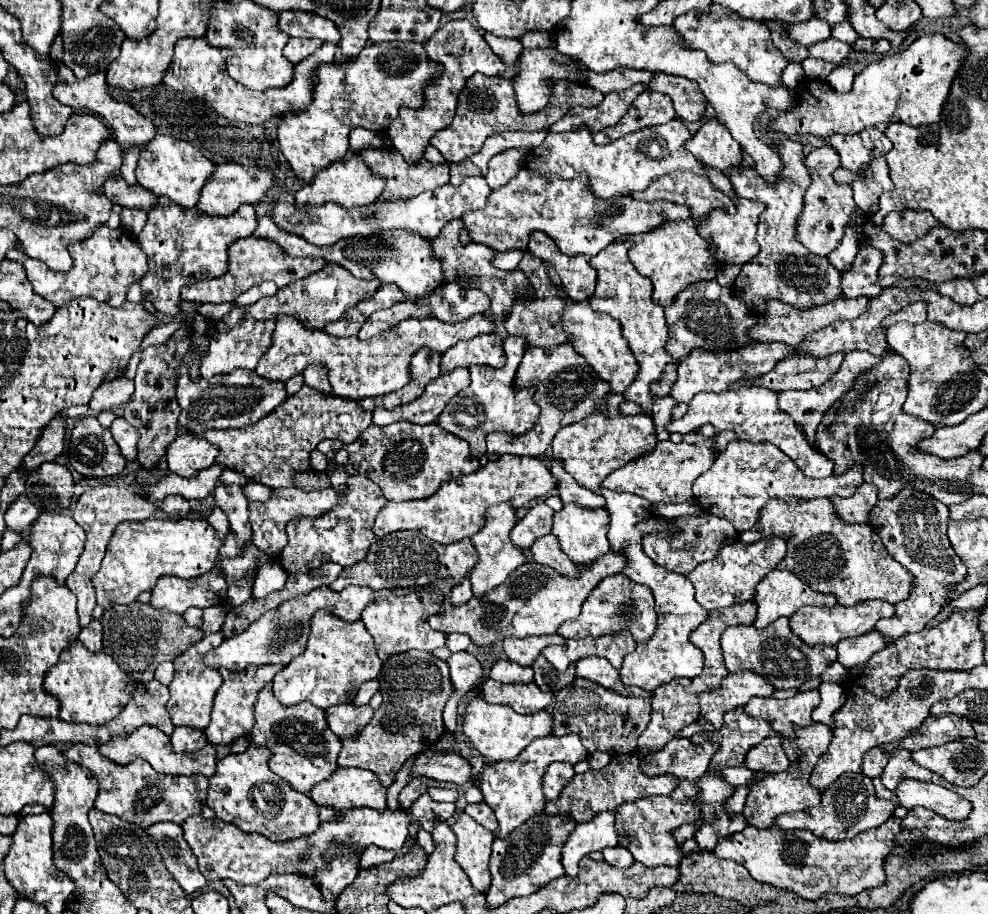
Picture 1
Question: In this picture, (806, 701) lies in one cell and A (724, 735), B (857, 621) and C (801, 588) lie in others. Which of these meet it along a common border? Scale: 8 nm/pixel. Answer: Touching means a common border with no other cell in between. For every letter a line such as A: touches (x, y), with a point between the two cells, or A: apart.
A: touches (759, 718)
B: apart
C: apart

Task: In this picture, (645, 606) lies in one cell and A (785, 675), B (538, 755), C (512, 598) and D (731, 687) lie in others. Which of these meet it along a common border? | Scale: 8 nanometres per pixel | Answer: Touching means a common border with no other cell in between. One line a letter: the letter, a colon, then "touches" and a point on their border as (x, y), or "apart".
A: apart
B: apart
C: touches (586, 598)
D: apart

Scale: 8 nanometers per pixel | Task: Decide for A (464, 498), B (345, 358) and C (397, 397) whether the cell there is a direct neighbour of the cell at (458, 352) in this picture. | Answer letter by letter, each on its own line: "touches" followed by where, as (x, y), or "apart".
A: apart
B: touches (467, 339)
C: touches (439, 364)

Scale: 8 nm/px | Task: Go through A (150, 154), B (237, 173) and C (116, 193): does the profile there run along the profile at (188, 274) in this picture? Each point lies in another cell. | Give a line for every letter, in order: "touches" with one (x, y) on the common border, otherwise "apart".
A: touches (175, 202)
B: touches (222, 216)
C: touches (153, 206)

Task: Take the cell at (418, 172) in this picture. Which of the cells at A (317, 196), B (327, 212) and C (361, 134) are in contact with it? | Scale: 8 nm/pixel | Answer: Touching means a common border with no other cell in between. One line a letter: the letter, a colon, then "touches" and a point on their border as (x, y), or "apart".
A: touches (374, 173)
B: touches (414, 196)
C: touches (374, 148)

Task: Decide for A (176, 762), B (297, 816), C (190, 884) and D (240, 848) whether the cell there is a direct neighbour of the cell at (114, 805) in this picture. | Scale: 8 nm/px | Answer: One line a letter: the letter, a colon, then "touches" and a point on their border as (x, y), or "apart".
A: touches (148, 763)
B: touches (207, 789)
C: touches (164, 821)
D: touches (190, 816)

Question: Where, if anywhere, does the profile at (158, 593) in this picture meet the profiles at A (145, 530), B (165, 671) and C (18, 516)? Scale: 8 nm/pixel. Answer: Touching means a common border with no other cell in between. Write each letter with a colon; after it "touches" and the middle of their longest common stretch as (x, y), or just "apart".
A: touches (176, 576)
B: apart
C: apart

